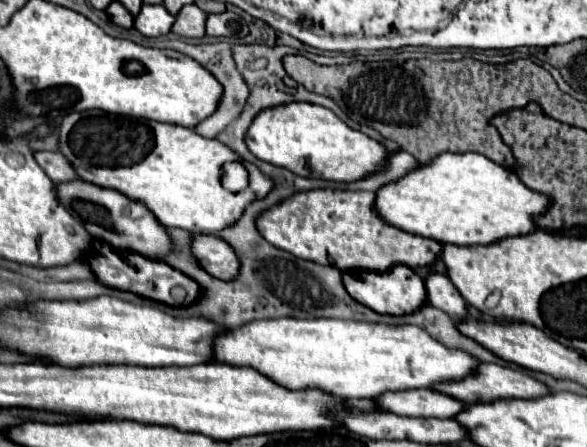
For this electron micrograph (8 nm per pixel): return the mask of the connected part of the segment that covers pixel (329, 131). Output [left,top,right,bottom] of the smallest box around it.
[244,103,386,181]

